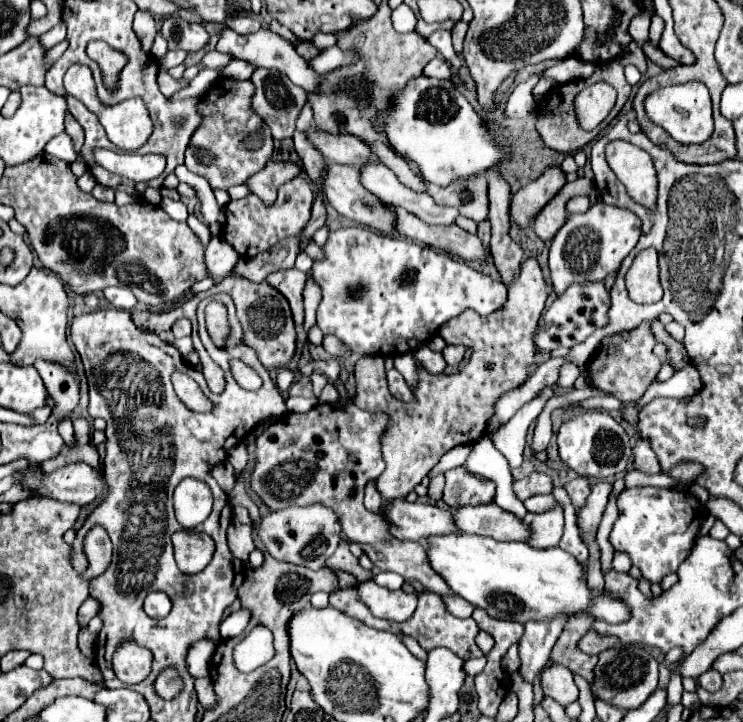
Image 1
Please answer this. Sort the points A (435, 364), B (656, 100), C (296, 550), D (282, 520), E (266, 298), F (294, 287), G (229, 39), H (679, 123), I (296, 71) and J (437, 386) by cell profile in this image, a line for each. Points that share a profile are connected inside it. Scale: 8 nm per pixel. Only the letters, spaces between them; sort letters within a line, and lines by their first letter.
A
B H
C D
E
F
G I
J

